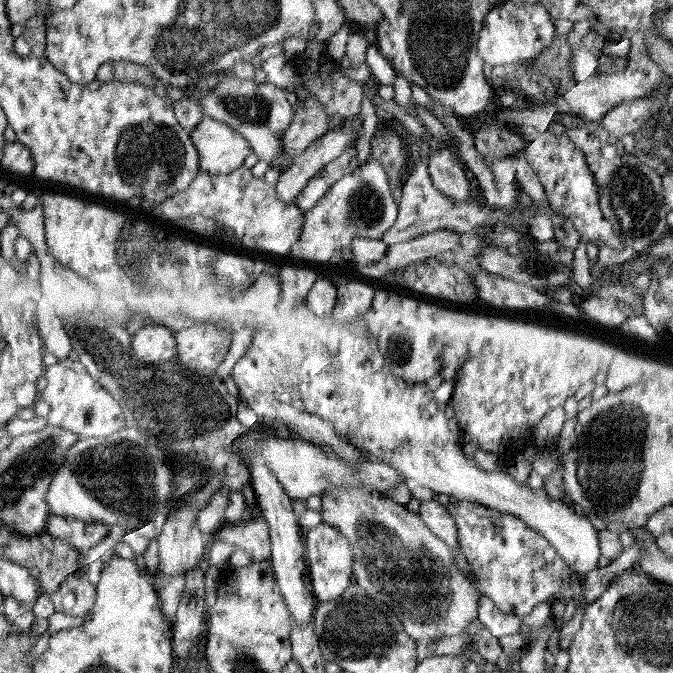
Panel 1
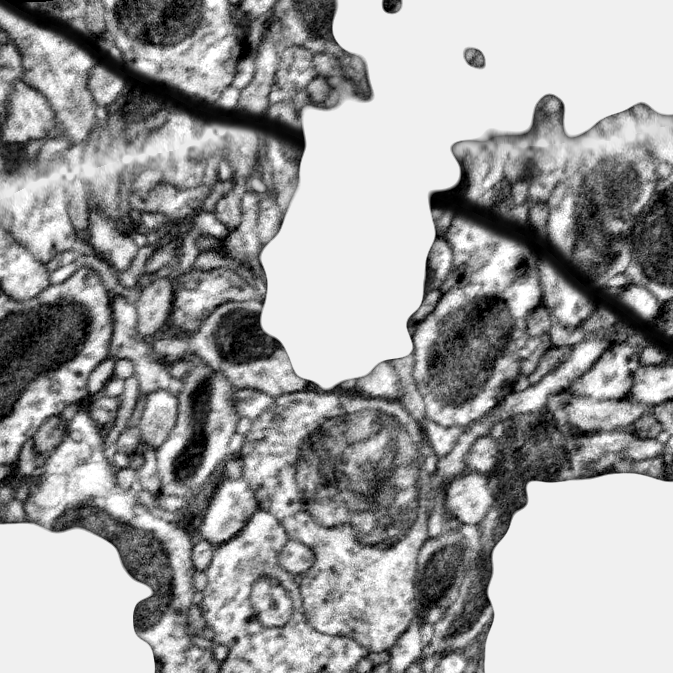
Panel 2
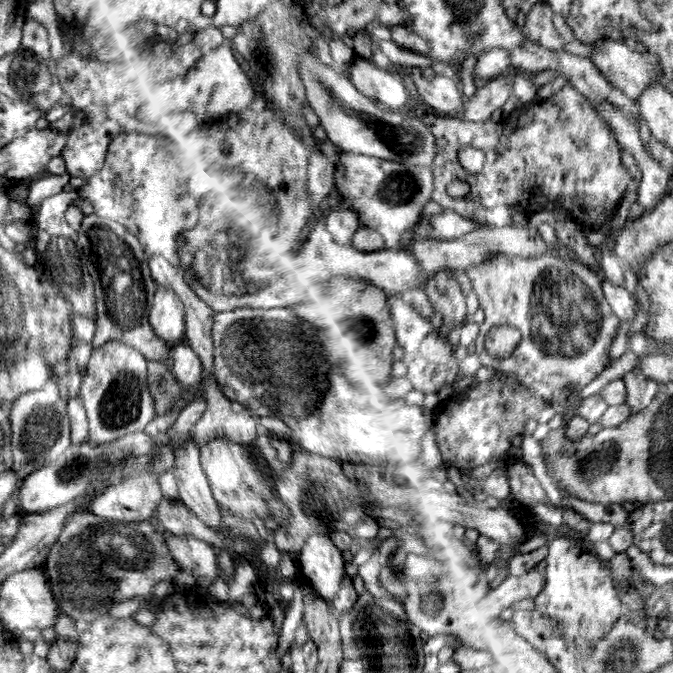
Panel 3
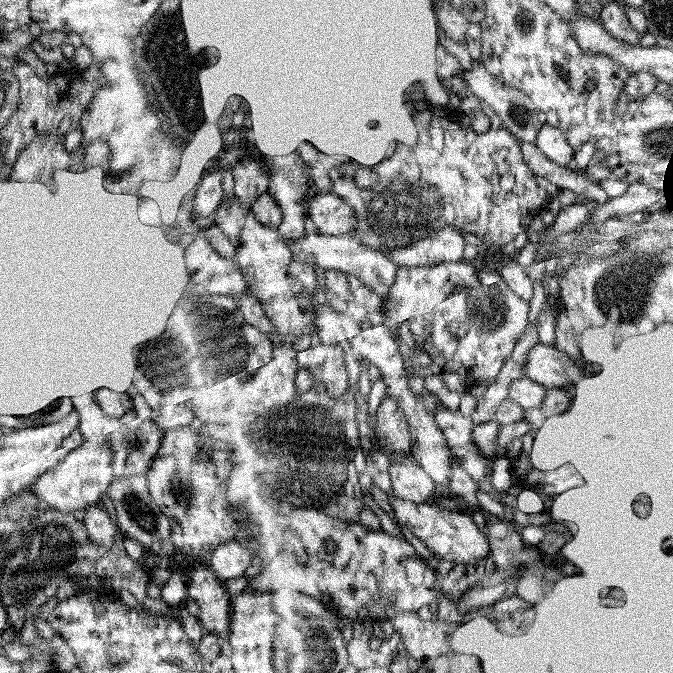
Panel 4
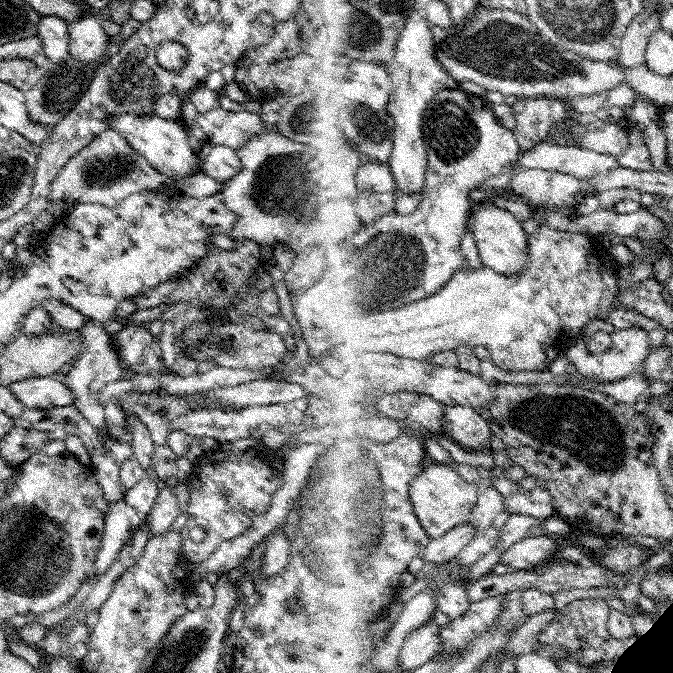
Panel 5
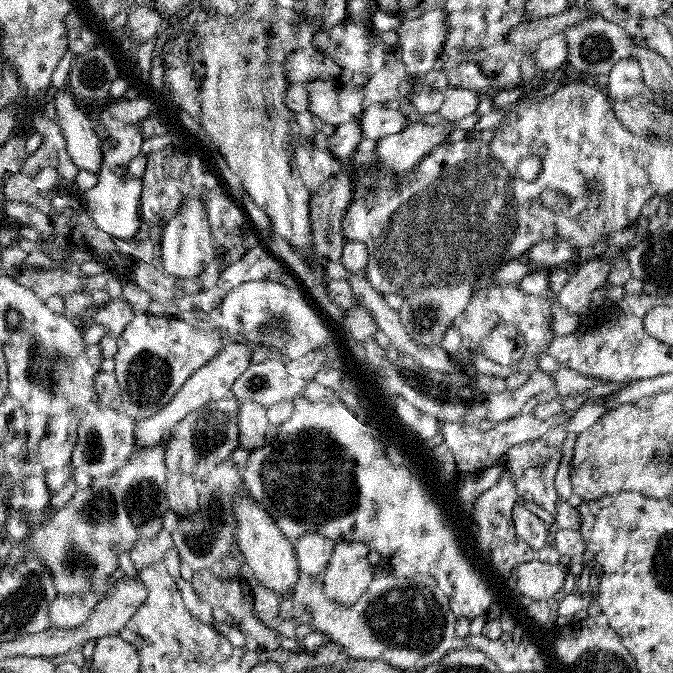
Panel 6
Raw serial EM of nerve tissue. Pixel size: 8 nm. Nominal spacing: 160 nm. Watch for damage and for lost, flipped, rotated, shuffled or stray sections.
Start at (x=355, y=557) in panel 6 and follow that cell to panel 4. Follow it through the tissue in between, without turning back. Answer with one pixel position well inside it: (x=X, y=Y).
(x=250, y=647)

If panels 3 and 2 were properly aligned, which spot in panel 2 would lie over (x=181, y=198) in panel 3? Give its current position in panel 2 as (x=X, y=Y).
(x=346, y=539)

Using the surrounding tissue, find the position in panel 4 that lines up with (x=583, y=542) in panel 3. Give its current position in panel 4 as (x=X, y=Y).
(x=525, y=541)

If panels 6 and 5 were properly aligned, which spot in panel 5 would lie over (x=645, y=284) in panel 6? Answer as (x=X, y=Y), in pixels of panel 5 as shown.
(x=184, y=622)

